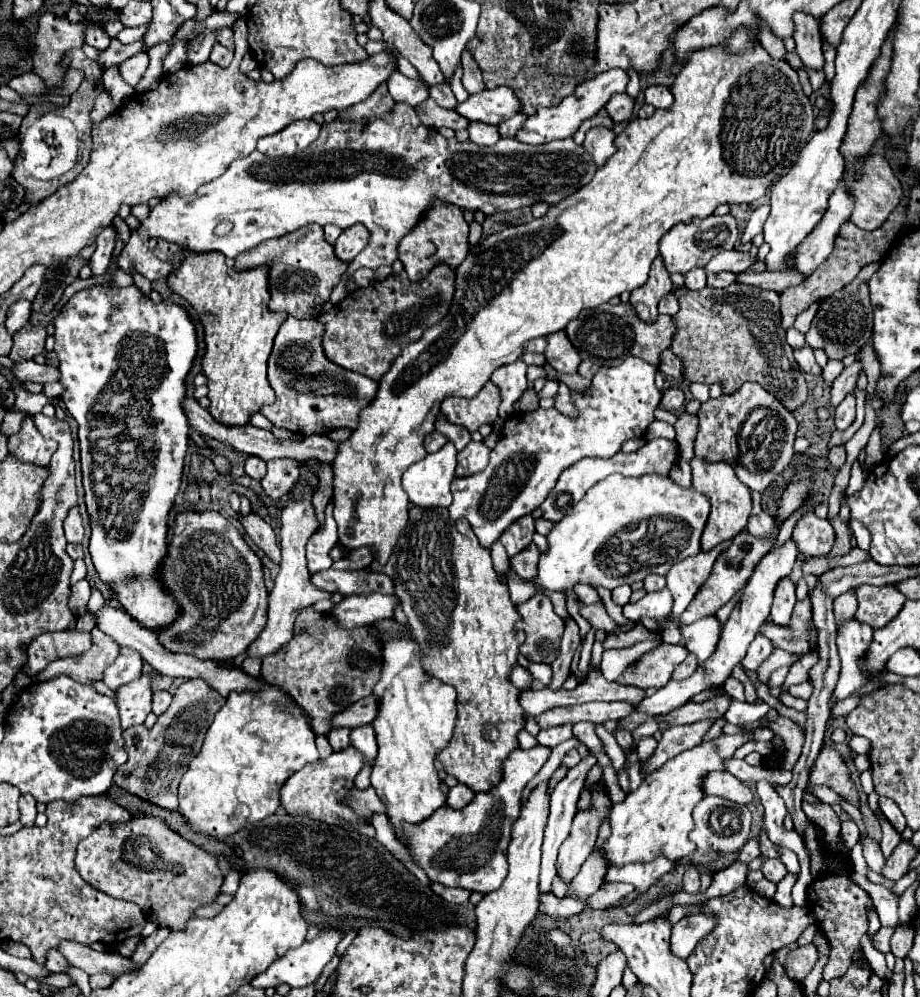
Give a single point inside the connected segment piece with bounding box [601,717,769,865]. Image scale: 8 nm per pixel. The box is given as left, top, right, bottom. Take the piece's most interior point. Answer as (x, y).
(656, 818)

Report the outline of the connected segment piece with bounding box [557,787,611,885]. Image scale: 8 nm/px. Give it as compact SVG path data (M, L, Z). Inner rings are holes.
M599 787L593 791L593 809L581 811L575 815L571 833L567 841L563 841L557 857L557 875L565 885L569 885L575 879L575 875L579 873L579 867L593 851L593 845L609 803L611 803L609 797Z

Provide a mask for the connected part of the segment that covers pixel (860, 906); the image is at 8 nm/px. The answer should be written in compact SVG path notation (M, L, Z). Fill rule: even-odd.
M837 869L829 875L823 875L823 879L815 879L807 889L807 907L813 911L817 927L823 929L823 933L831 945L829 963L823 971L825 981L845 975L845 971L849 969L849 959L853 959L853 951L857 951L859 941L861 941L863 933L867 931L865 903L869 903L871 897L861 887L857 887L849 877L851 877L849 871Z

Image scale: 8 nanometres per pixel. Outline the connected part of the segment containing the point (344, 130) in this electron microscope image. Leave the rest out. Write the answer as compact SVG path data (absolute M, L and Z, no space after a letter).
M395 103L393 111L383 115L383 119L373 117L345 121L337 117L331 123L323 123L319 137L309 147L305 147L305 151L293 157L271 159L259 151L253 151L251 155L233 161L219 179L201 185L197 193L189 197L171 195L169 199L163 199L157 207L149 211L147 219L141 219L139 227L131 231L129 241L117 257L117 267L125 273L141 273L151 283L169 277L183 261L183 253L177 253L169 261L157 259L147 247L149 239L153 237L175 241L191 253L219 251L225 257L237 257L241 251L253 249L267 239L289 235L311 223L317 223L321 227L337 225L339 229L349 229L351 225L361 223L371 233L369 245L349 264L340 283L333 289L330 300L336 305L347 296L345 288L348 277L357 269L377 269L381 265L393 265L393 261L399 257L399 241L423 219L423 215L433 207L437 199L453 203L463 211L481 211L485 215L515 211L525 205L531 207L539 201L555 205L587 185L593 179L595 169L597 167L593 157L581 145L577 145L573 137L543 145L525 145L515 139L499 139L493 147L481 147L471 141L459 143L455 139L445 139L435 129L427 129L419 121L411 105Z

